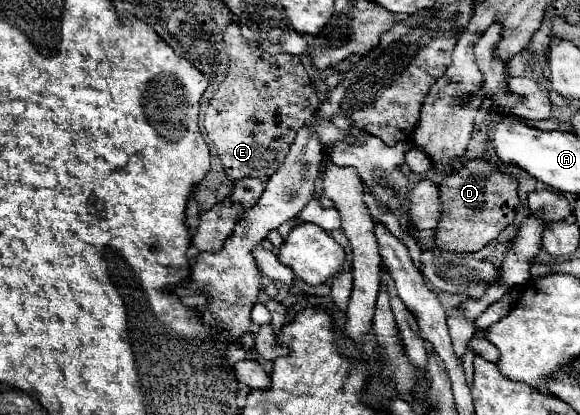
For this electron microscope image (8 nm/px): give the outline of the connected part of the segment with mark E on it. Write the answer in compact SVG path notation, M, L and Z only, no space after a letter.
M234 22L228 24L228 28L224 32L224 44L226 44L230 68L226 72L226 78L218 84L218 90L214 92L212 100L210 100L210 96L204 98L204 106L200 106L200 128L214 142L218 156L226 168L226 174L232 180L240 180L246 176L268 178L270 174L274 174L278 170L278 166L282 164L282 160L286 158L286 152L290 150L290 144L294 142L294 136L298 134L298 130L302 130L306 126L314 128L316 136L320 138L320 142L324 146L342 138L342 134L334 128L332 122L324 122L324 120L316 118L318 94L316 94L314 86L310 84L310 74L302 66L300 58L290 56L290 54L288 56L282 56L282 54L270 56L266 50L260 50L254 42L248 42L240 34L240 26Z

